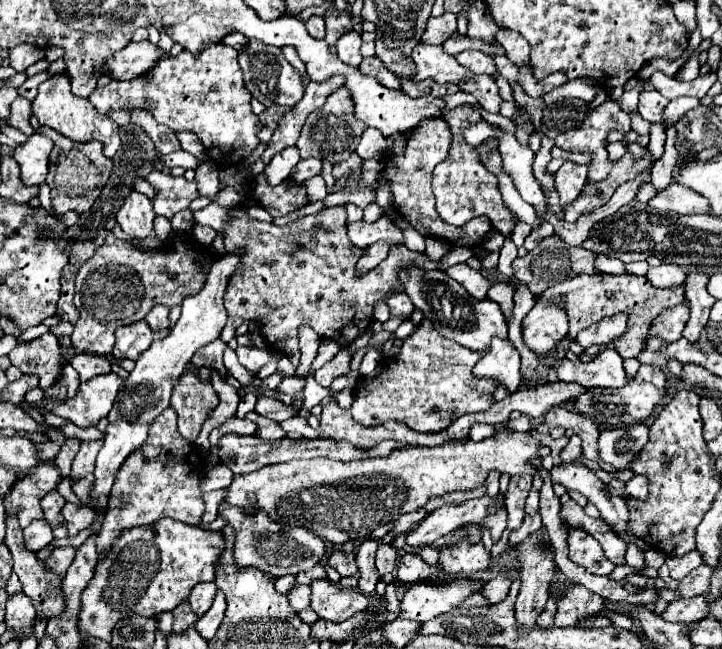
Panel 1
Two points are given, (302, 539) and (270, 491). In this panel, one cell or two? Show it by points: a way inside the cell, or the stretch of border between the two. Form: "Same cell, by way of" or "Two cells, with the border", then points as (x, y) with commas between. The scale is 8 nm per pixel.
Two cells, with the border (223, 501), (226, 501), (230, 506), (237, 506), (251, 515), (254, 515), (257, 511), (264, 511), (267, 517), (274, 522), (311, 530), (327, 542)

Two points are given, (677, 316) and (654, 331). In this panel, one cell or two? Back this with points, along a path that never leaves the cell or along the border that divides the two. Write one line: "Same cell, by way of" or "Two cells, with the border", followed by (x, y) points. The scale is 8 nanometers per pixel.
Same cell, by way of (667, 326)

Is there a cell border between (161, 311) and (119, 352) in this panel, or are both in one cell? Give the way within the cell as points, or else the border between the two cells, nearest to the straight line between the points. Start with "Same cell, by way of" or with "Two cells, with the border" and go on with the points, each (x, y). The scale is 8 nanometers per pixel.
Two cells, with the border (144, 319), (146, 320), (148, 326), (150, 326), (152, 330), (169, 330)

